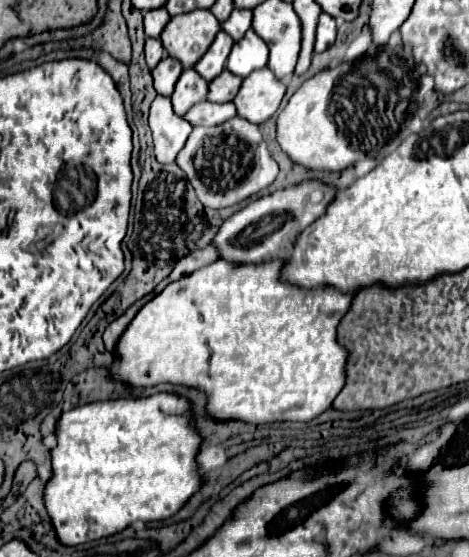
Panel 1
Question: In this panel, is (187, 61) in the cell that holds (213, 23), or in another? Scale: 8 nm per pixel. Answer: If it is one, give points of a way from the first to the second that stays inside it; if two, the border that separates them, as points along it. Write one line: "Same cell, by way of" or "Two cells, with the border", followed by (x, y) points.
Same cell, by way of (184, 35), (178, 50)

